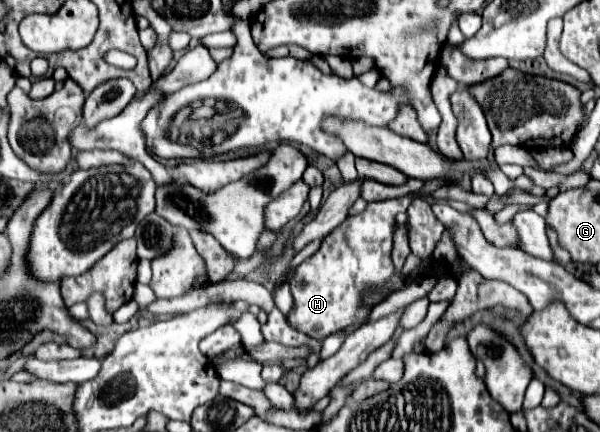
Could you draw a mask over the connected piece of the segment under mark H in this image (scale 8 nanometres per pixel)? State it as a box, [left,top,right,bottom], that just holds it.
[287,193,419,339]

